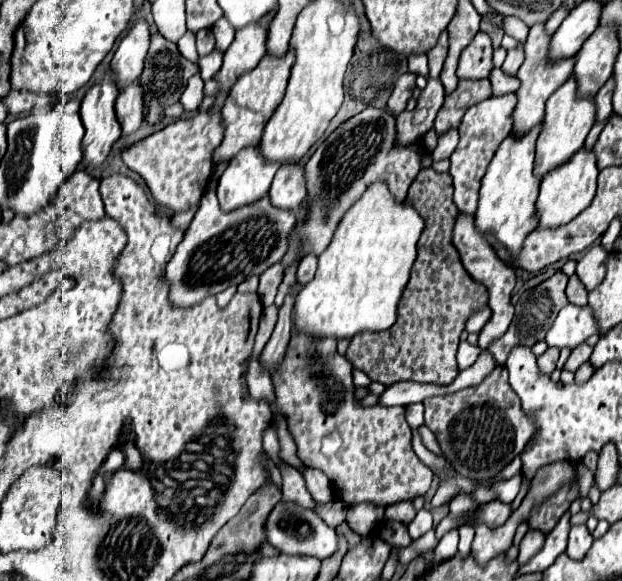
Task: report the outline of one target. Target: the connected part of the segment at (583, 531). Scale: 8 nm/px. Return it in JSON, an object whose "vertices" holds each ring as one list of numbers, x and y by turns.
{"vertices":[[584,524,574,526,570,530,570,536,568,536,568,548,566,548,568,558,582,560,590,546,592,546,592,534,588,532,588,528]]}

